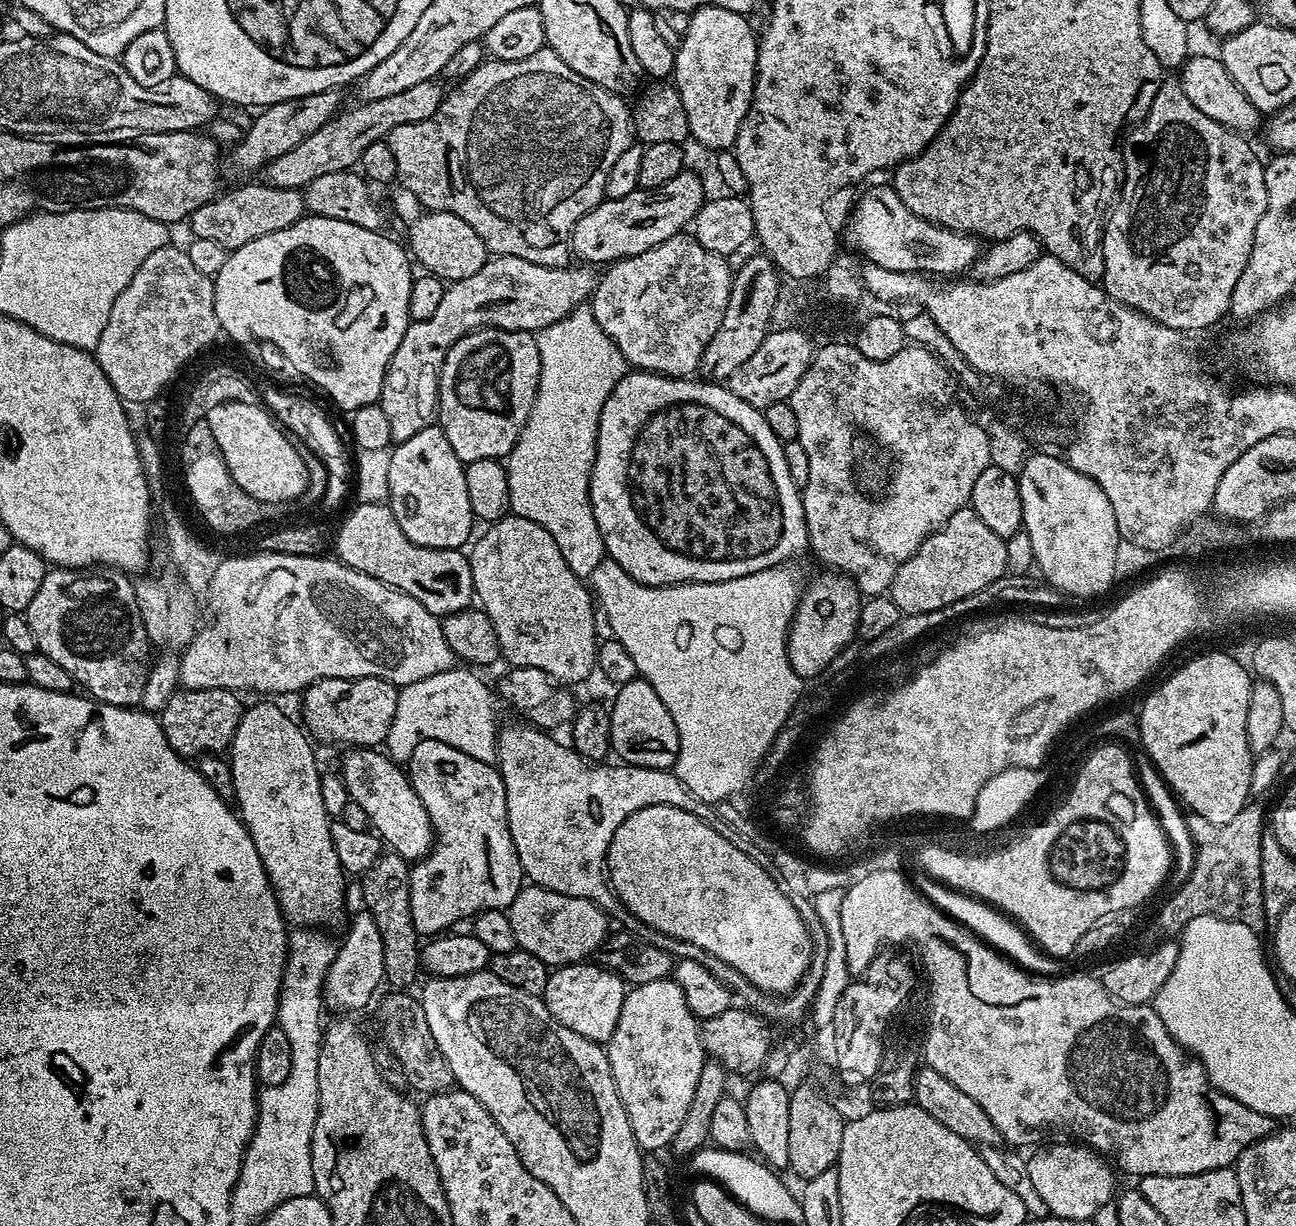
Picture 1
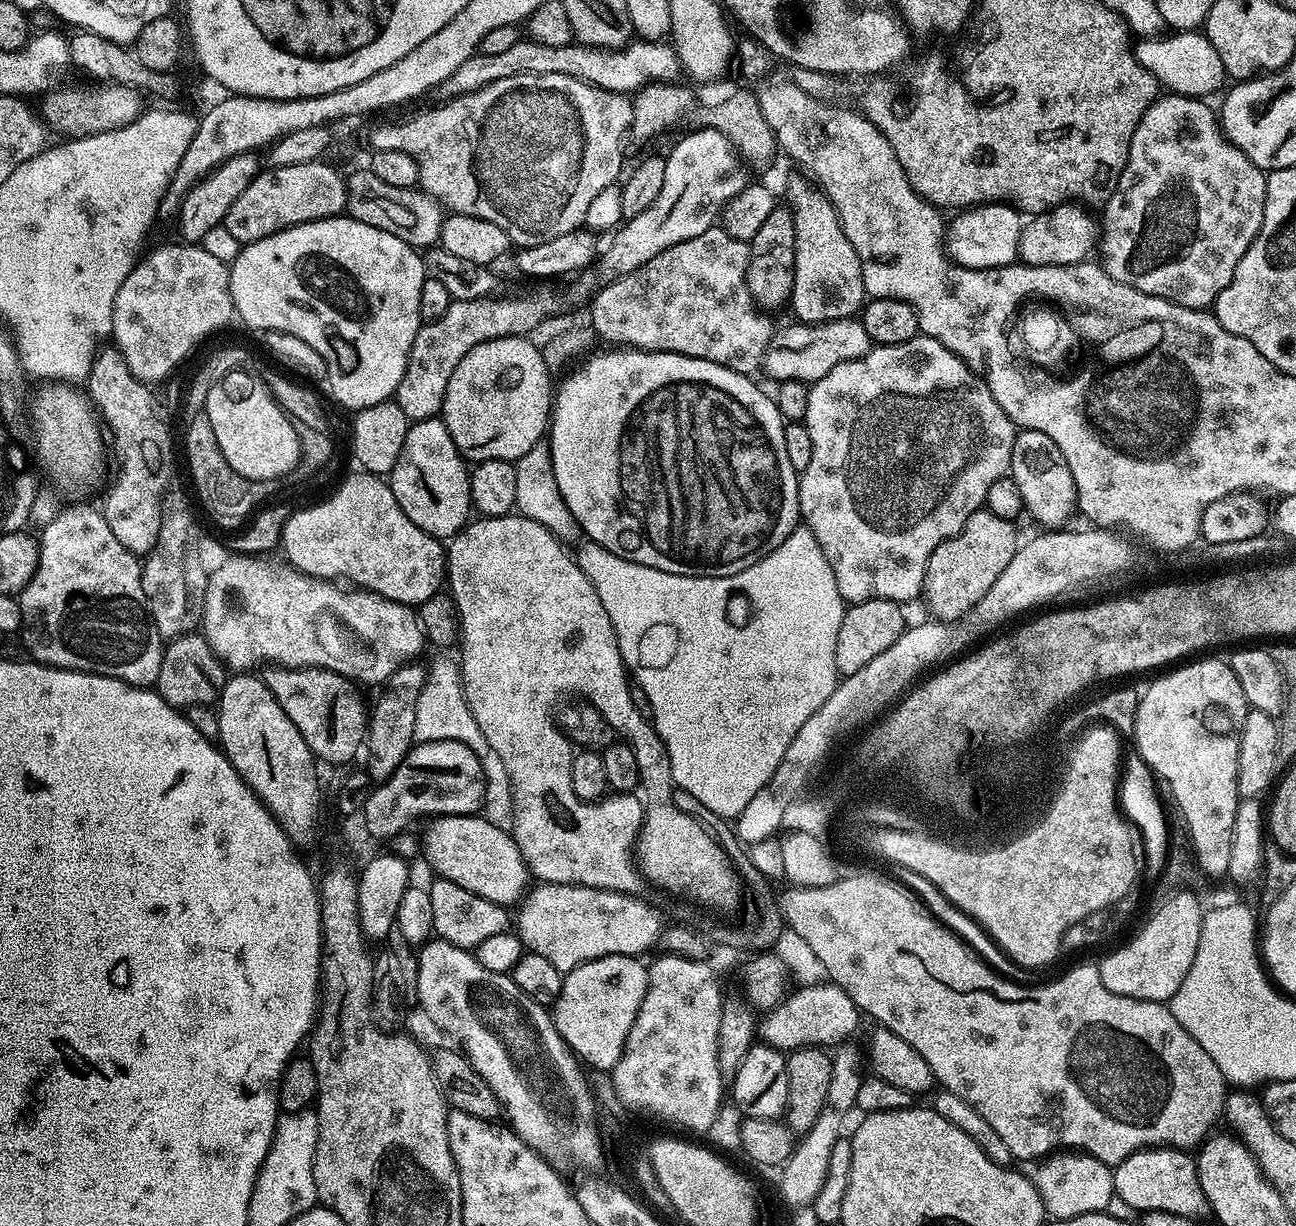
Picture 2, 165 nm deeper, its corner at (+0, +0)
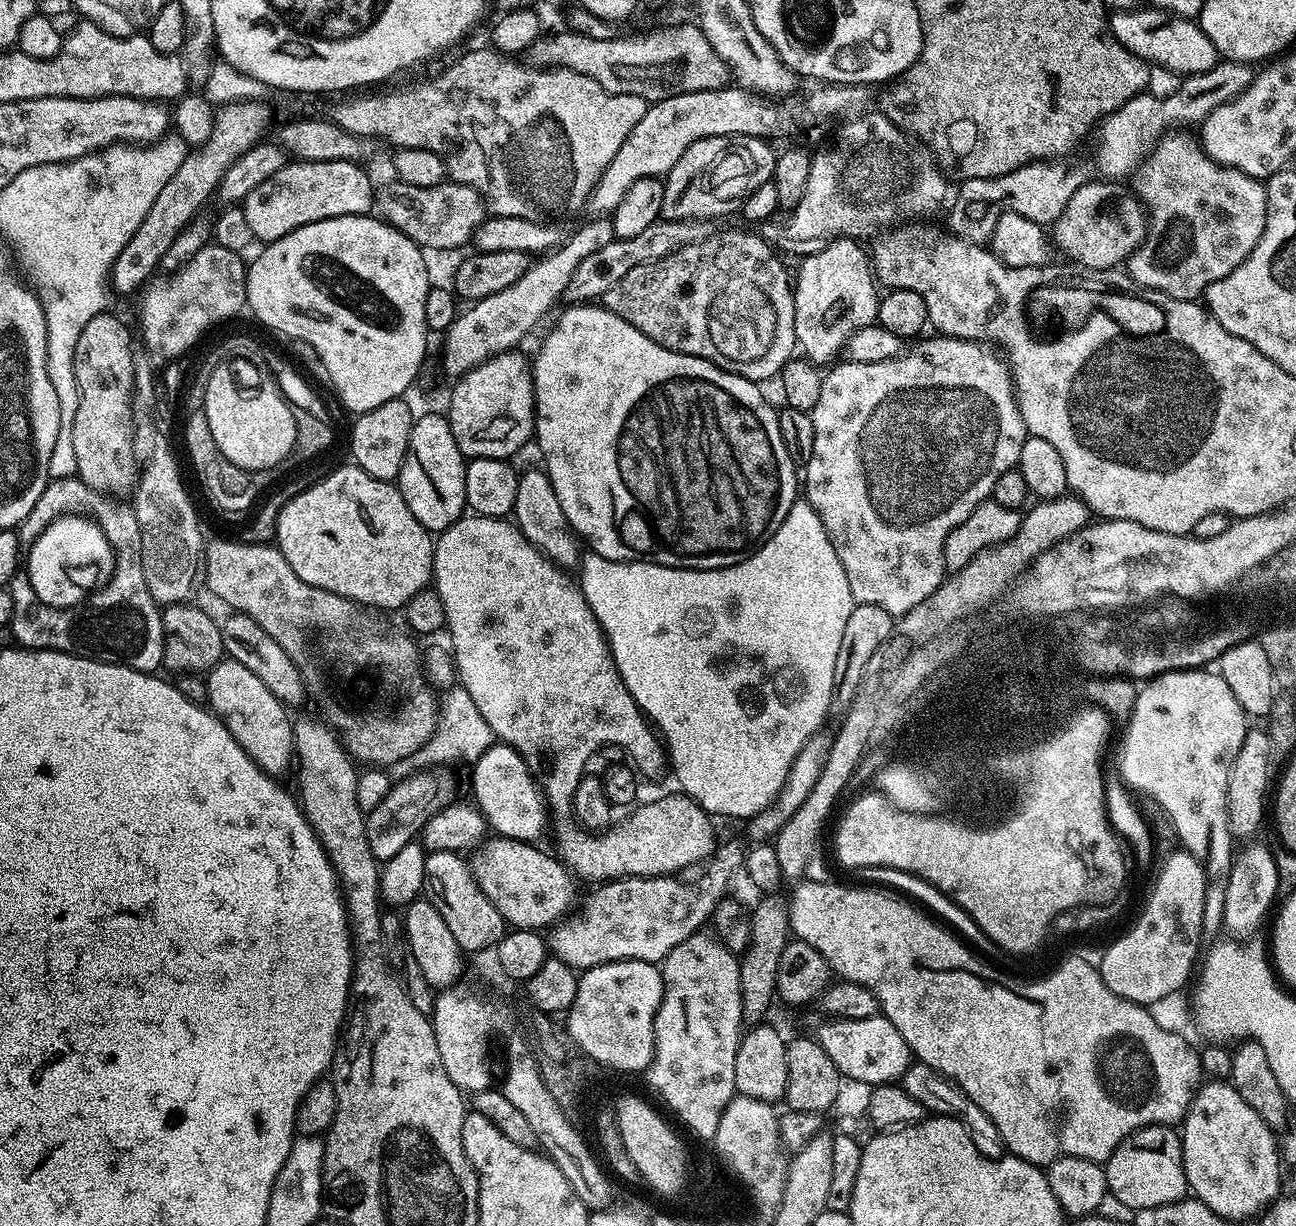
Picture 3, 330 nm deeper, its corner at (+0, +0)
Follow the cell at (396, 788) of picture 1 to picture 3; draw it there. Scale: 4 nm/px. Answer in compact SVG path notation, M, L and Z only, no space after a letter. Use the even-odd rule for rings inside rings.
M494 838L475 853L474 871L478 886L482 894L490 898L498 914L502 914L505 925L513 929L544 930L569 915L573 873L557 857L556 861L554 857L539 852L538 848L535 843Z

